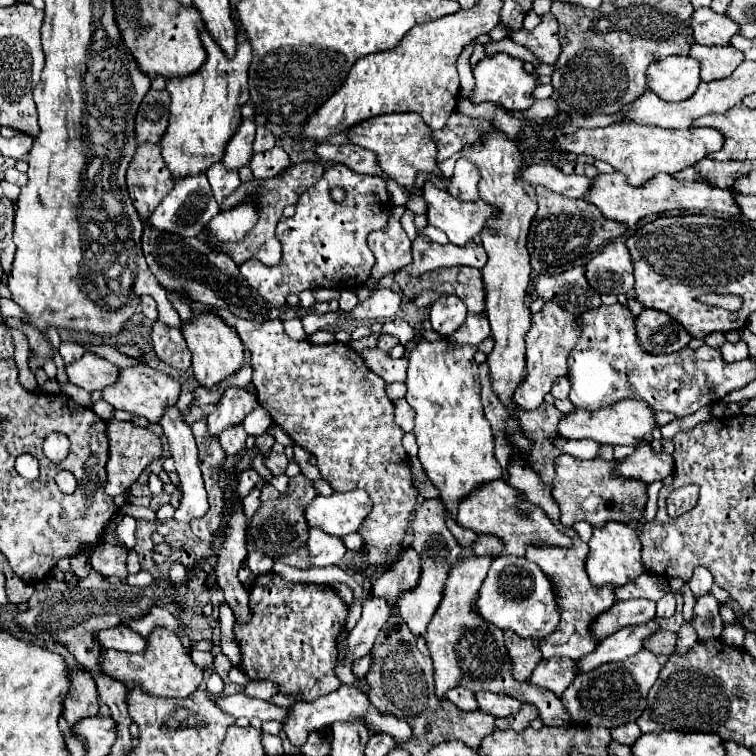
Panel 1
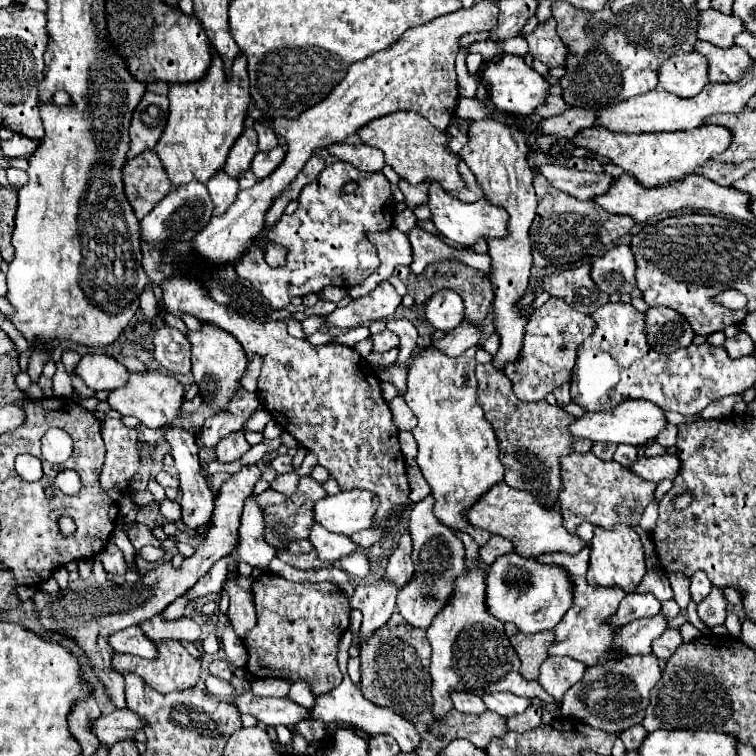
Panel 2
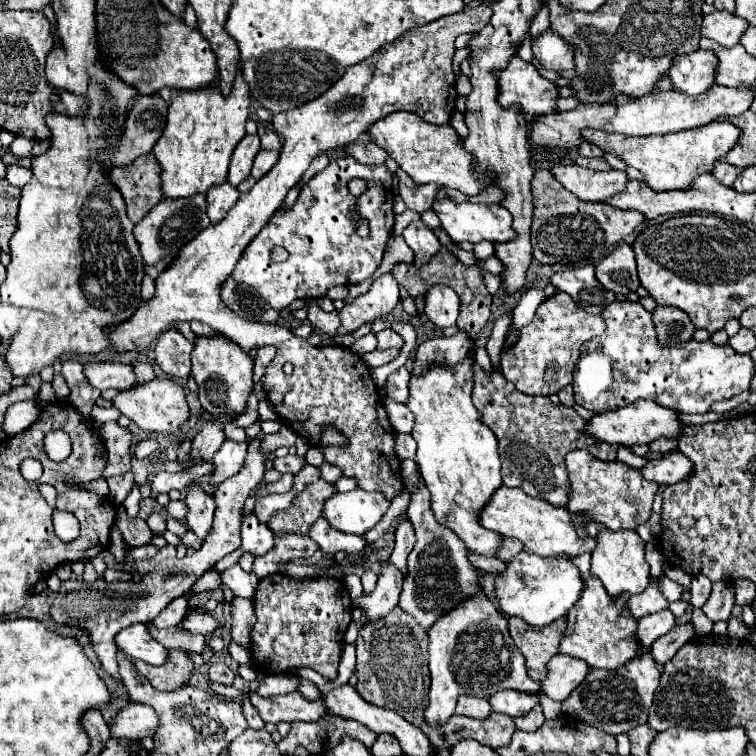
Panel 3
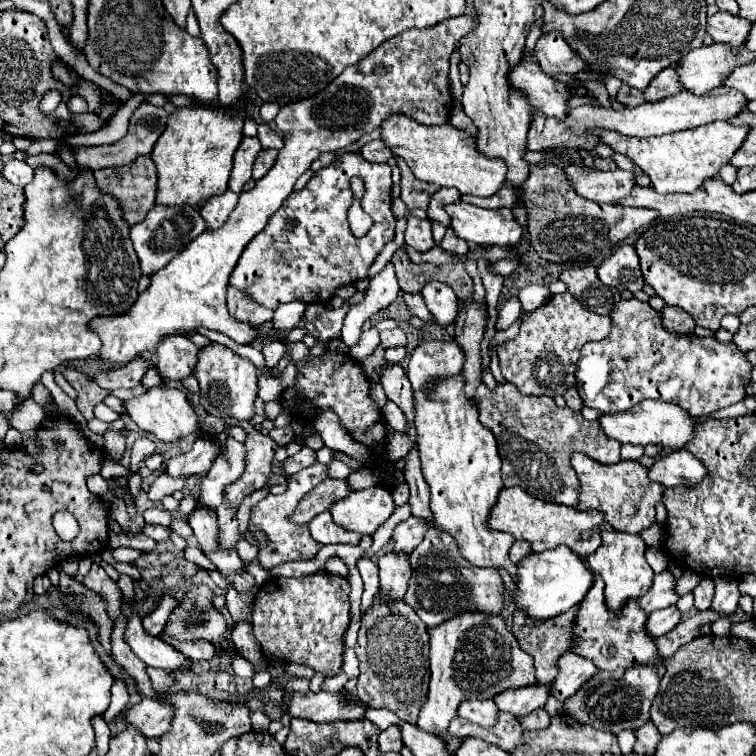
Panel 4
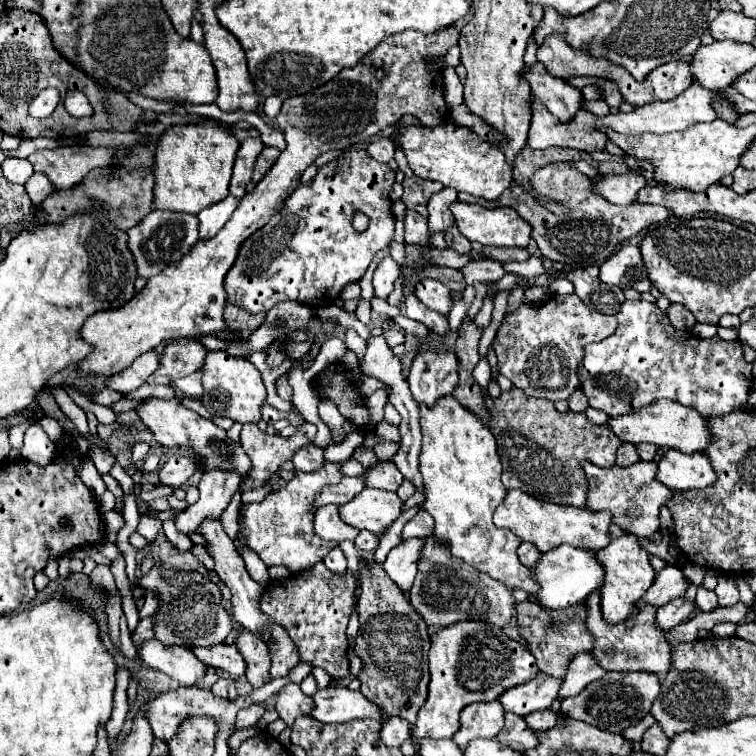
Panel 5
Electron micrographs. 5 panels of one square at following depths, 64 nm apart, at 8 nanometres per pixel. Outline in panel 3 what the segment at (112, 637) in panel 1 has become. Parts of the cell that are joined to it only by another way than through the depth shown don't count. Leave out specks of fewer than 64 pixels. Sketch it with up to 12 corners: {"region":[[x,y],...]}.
{"region":[[144,624],[116,634],[116,646],[148,664],[164,664],[168,650]]}

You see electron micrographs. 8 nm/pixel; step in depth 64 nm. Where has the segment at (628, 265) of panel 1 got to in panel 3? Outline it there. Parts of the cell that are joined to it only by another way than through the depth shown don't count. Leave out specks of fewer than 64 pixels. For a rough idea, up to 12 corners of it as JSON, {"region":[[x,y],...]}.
{"region":[[620,244],[596,266],[596,280],[610,292],[640,286],[634,252]]}

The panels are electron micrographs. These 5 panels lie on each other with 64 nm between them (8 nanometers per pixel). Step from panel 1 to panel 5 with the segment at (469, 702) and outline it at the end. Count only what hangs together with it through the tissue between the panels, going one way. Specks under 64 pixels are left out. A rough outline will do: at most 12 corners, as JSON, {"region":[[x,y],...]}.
{"region":[[500,702],[468,706],[452,740],[494,738],[504,726]]}

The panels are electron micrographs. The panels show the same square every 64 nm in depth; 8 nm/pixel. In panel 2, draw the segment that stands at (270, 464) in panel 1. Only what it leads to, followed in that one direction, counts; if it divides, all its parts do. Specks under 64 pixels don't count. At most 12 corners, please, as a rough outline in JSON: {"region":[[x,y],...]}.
{"region":[[288,454],[270,460],[278,472],[292,472],[292,458]]}

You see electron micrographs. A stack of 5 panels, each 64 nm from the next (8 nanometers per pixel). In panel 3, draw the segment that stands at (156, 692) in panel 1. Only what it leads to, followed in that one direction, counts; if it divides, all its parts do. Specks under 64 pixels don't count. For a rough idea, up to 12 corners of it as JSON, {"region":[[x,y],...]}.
{"region":[[168,650],[168,662],[152,666],[132,660],[156,690],[188,684],[194,662],[182,650]]}

